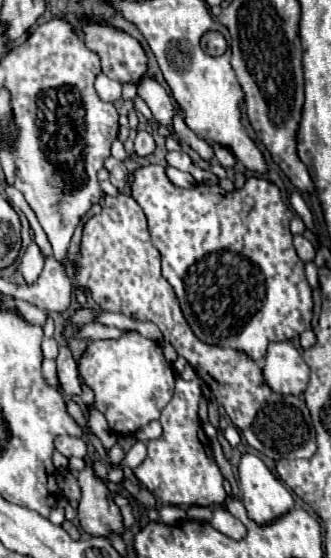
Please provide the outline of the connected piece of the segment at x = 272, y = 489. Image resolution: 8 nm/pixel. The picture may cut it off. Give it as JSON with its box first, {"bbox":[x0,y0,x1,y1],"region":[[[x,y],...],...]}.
{"bbox":[239,453,293,525],"region":[[[245,453],[241,457],[239,487],[247,515],[257,525],[269,525],[293,509],[293,497],[287,487],[255,455]]]}

